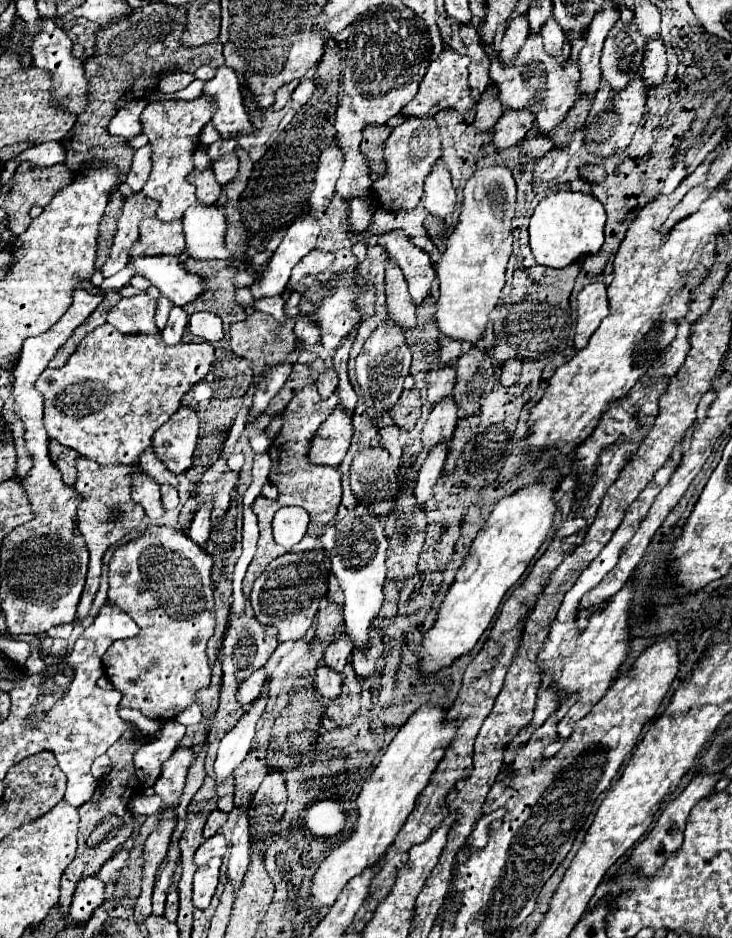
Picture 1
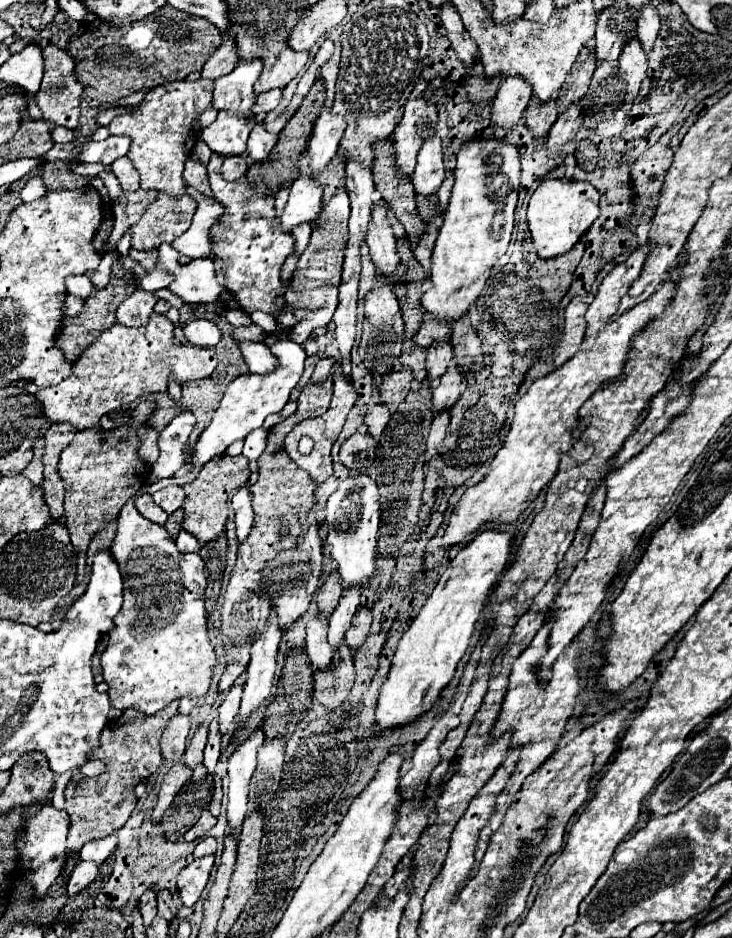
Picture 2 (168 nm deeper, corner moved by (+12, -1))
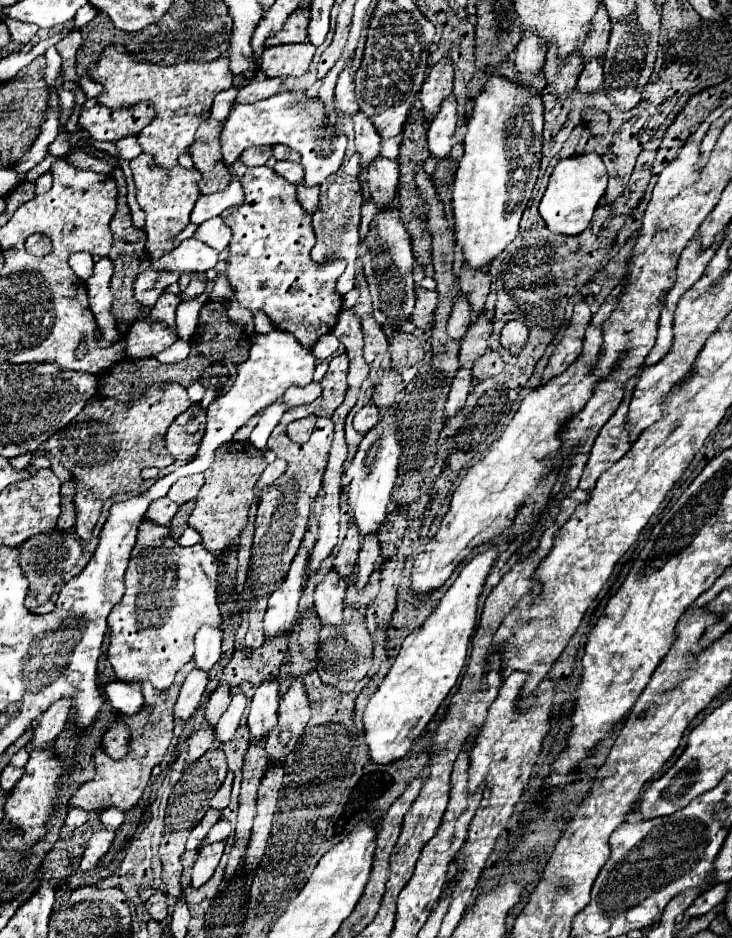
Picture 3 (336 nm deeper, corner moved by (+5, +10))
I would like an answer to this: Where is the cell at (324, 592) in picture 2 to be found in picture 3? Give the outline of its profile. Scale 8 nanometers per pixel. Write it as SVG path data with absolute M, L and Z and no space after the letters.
M350 519L350 527L348 527L348 535L334 559L334 569L342 575L342 577L348 577L352 573L352 569L356 567L356 557L358 557L358 551L360 551L360 545L362 545L362 537L360 537L360 529L354 527L354 519Z

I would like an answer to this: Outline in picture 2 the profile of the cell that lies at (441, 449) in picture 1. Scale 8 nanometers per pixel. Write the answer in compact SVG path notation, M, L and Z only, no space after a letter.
M445 410L437 412L431 422L431 430L429 430L429 438L427 438L427 452L425 452L427 460L431 460L437 454L437 448L441 446L441 442L445 438L447 424L449 424L449 414Z

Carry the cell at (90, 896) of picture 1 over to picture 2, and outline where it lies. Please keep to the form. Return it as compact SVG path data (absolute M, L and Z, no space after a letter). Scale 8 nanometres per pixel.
M77 862L77 866L73 868L69 880L67 880L67 896L75 896L81 890L85 890L95 878L97 878L99 868L93 862Z

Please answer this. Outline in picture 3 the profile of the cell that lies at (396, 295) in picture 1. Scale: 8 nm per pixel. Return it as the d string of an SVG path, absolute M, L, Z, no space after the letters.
M378 155L366 169L366 179L370 195L376 201L378 209L396 203L396 185L398 185L398 161Z

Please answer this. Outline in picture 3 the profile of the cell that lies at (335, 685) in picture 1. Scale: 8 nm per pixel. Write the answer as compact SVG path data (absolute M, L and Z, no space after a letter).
M330 571L314 591L314 607L322 623L340 625L342 623L342 609L344 609L344 593L346 593L346 579L336 571Z

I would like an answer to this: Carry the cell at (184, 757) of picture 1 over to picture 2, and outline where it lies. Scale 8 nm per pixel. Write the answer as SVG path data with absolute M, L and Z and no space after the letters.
M175 716L161 736L161 754L169 764L177 764L183 760L187 736L189 736L191 720L187 716Z

